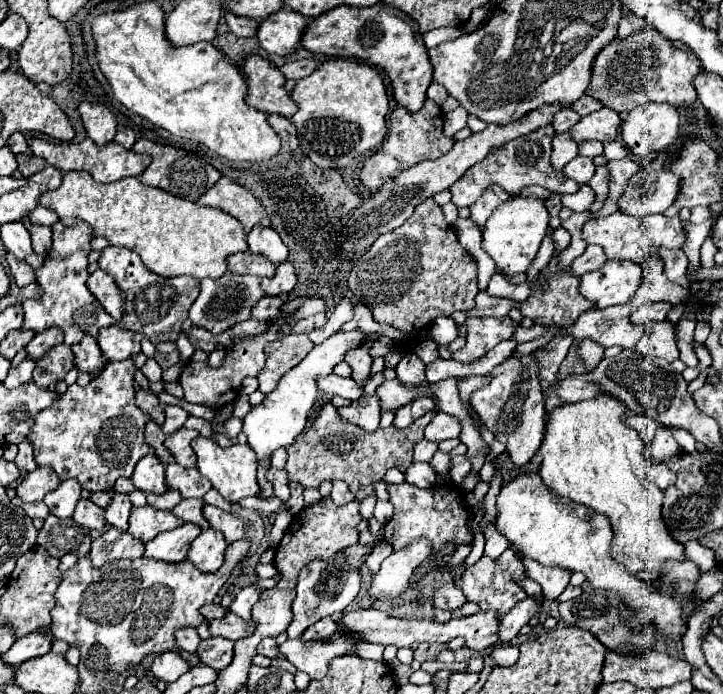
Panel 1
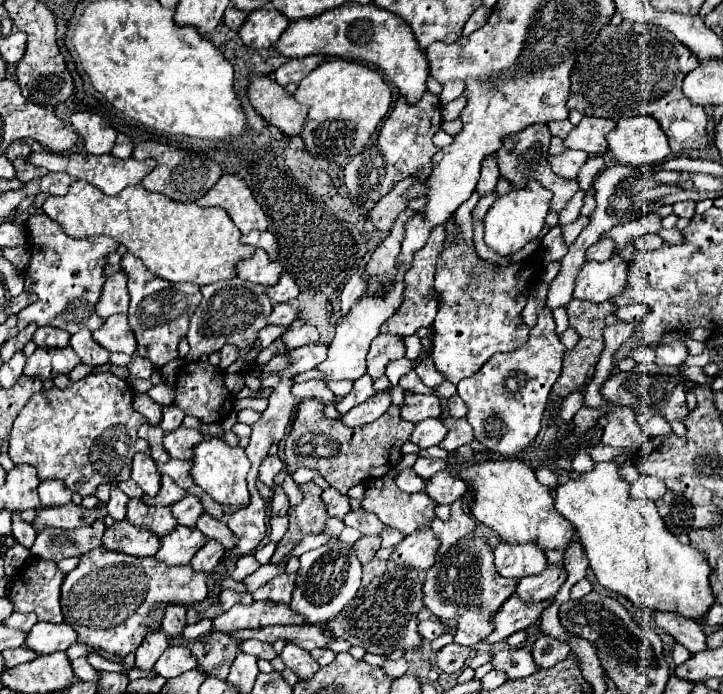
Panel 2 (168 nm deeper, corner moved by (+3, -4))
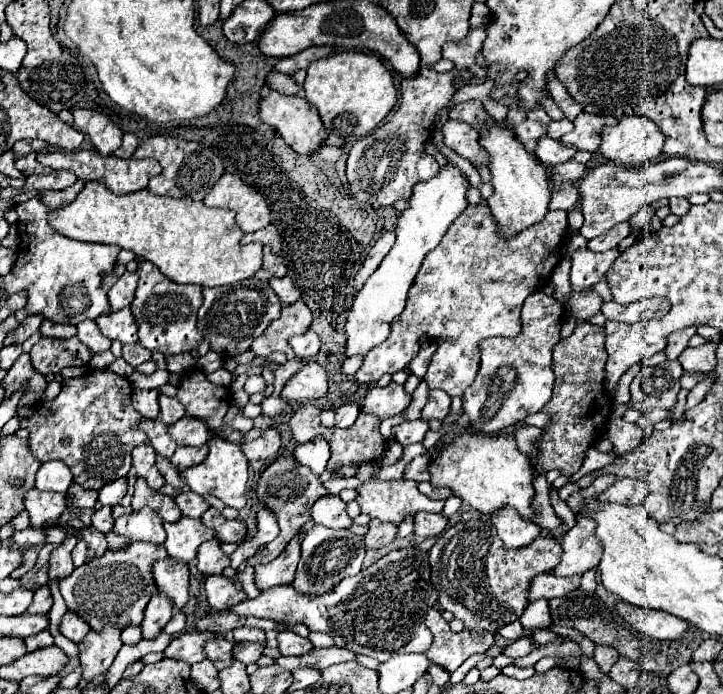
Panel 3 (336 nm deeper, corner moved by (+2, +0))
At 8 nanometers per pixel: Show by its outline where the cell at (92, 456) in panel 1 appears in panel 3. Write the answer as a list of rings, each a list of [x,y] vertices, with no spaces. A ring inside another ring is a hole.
[[[91,370],[87,376],[63,382],[63,388],[53,400],[39,400],[33,414],[21,418],[19,426],[29,430],[29,450],[39,464],[57,458],[71,468],[73,482],[81,488],[95,488],[125,478],[131,470],[131,450],[147,442],[139,430],[143,416],[131,404],[133,386],[127,378],[111,370]]]

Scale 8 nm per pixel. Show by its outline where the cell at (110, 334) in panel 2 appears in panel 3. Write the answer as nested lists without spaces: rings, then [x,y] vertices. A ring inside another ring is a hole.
[[[129,308],[111,312],[107,316],[99,316],[95,322],[97,322],[101,334],[109,340],[119,340],[121,344],[137,342],[137,322]]]

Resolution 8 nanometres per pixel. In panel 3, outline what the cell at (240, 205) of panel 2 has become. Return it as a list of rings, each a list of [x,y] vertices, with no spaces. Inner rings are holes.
[[[229,172],[221,176],[221,180],[205,196],[203,204],[235,210],[235,222],[243,232],[255,232],[269,224],[269,208],[263,196],[247,186],[239,176]]]

